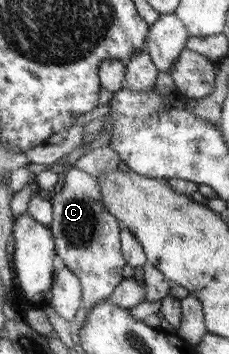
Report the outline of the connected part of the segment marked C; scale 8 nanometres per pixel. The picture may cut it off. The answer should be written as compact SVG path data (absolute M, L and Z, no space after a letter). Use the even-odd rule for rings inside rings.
M69 168L64 175L64 184L54 193L50 201L53 207L53 220L49 229L56 244L55 255L78 276L82 288L81 307L72 322L72 330L79 333L81 325L88 319L90 309L96 303L108 300L124 278L122 273L127 261L121 252L121 226L116 217L110 215L110 211L104 207L96 178L78 168Z

